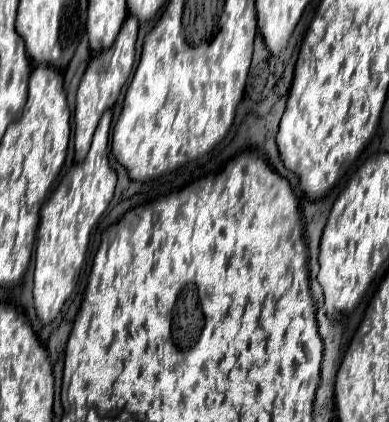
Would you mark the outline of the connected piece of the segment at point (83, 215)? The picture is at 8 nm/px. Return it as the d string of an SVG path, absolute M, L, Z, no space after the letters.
M106 111L94 133L92 147L84 163L74 165L58 183L56 191L44 203L40 211L40 227L36 235L36 271L34 271L34 307L38 319L48 325L62 309L66 299L72 295L76 275L86 259L92 227L98 223L108 203L114 197L116 171L108 165L108 133L112 113Z

